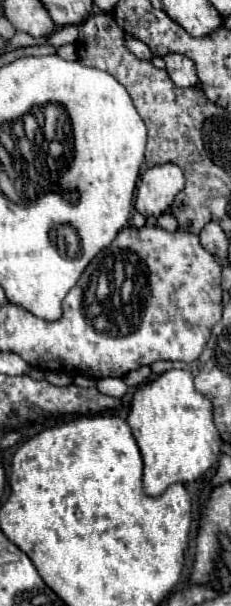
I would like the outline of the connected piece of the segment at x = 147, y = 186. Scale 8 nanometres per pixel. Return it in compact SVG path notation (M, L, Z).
M174 163L148 167L138 181L136 209L146 217L150 215L158 217L184 189L184 183L186 183L184 171Z

